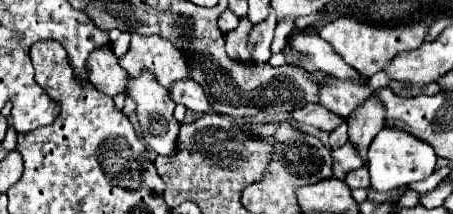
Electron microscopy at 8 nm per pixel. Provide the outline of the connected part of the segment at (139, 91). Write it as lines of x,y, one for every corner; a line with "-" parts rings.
143,73
139,79
129,79
129,97
135,99
137,103
137,119
141,125
141,141
149,147
153,147
159,155
175,155
177,151
177,135
179,135
179,127
181,123
173,117
173,109
175,103
169,97
169,91
165,87
161,87
151,73

